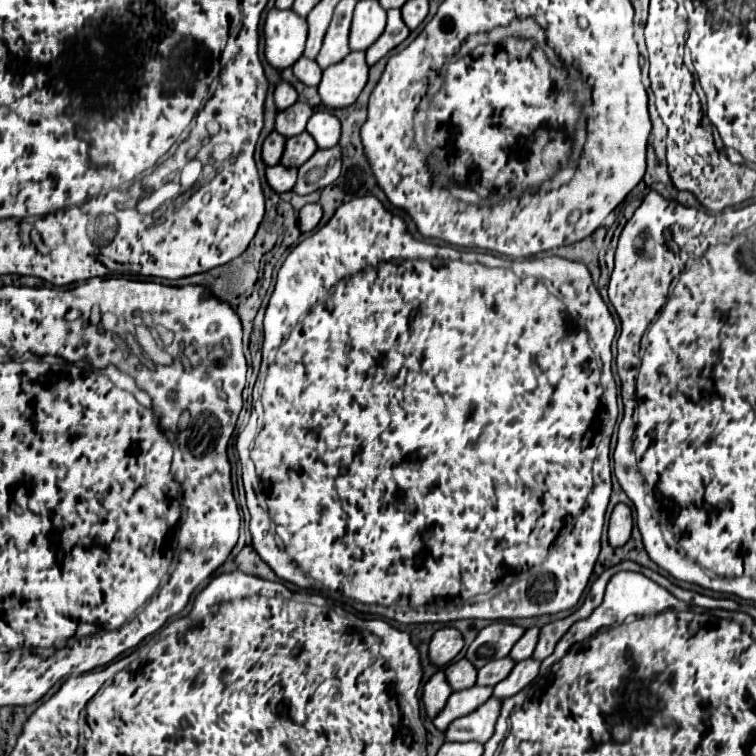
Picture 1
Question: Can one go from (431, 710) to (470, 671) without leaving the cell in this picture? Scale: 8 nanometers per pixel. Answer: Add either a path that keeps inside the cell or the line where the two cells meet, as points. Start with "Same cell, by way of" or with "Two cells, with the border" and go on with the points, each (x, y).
Two cells, with the border (443, 668), (445, 677), (447, 677), (448, 684), (451, 685), (453, 691)

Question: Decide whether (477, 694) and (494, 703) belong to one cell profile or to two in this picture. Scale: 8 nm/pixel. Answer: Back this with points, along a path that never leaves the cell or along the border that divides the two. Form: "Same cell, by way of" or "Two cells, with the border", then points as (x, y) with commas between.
Two cells, with the border (444, 733), (454, 720), (475, 712), (488, 698), (492, 697)

